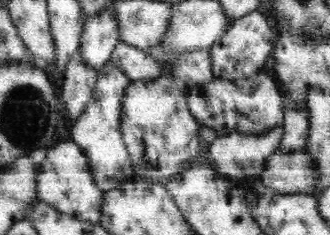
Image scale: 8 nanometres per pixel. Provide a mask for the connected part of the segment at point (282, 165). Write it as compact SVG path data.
M276 151L264 163L264 171L258 179L275 193L309 193L314 188L314 168L310 166L308 153L285 154Z

